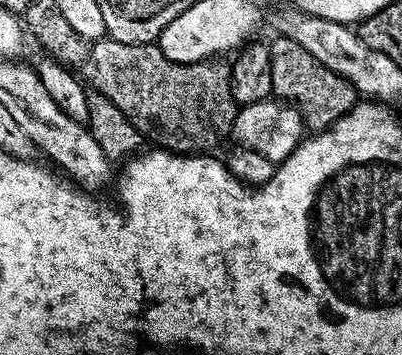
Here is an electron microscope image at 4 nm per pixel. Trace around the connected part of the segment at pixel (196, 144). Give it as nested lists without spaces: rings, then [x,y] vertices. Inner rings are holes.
[[[99,39],[89,46],[80,73],[85,84],[107,96],[147,142],[154,141],[150,143],[157,148],[168,149],[171,153],[206,155],[214,151],[225,137],[229,138],[233,134],[234,120],[240,108],[230,90],[232,87],[230,65],[222,61],[225,60],[207,59],[196,63],[180,63],[168,59],[155,42],[128,44]]]

